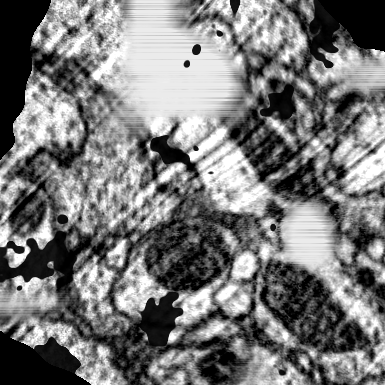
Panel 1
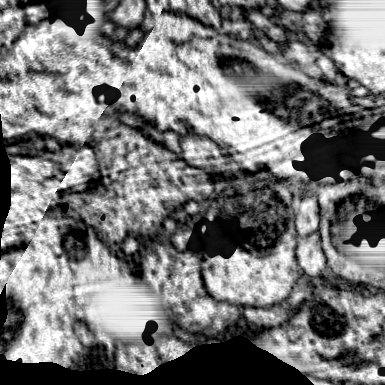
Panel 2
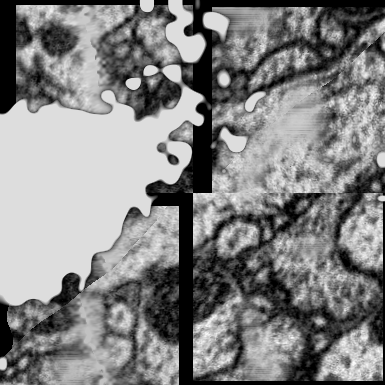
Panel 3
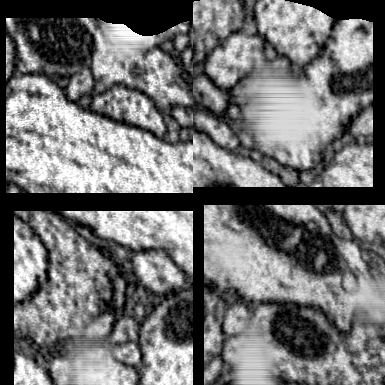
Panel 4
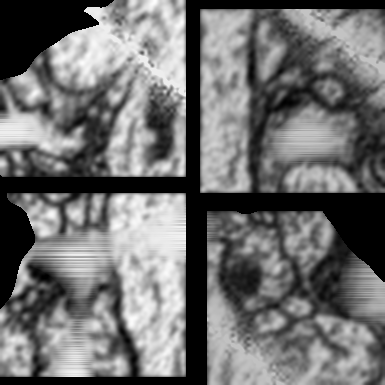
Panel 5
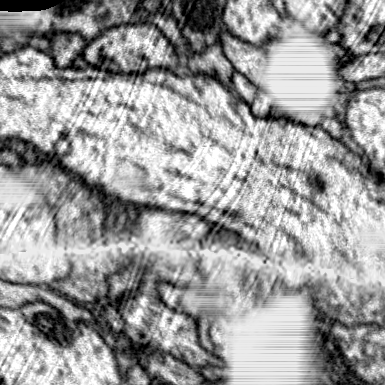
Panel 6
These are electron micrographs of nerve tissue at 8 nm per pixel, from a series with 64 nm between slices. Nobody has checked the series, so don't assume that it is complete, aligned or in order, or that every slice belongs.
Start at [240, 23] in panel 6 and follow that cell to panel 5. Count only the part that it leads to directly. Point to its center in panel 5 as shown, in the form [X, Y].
[37, 217]

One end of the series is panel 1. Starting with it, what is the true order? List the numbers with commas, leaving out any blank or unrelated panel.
1, 2, 3, 4, 5, 6

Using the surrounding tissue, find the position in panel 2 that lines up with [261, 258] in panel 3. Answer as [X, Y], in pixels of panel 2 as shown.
[187, 182]

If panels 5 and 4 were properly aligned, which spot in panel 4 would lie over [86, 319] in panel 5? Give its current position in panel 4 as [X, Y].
[150, 102]

